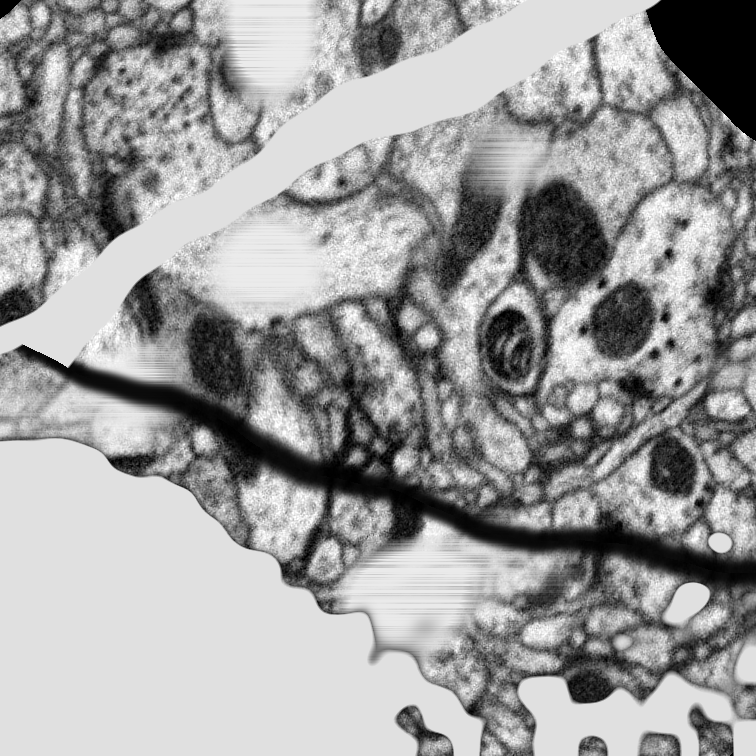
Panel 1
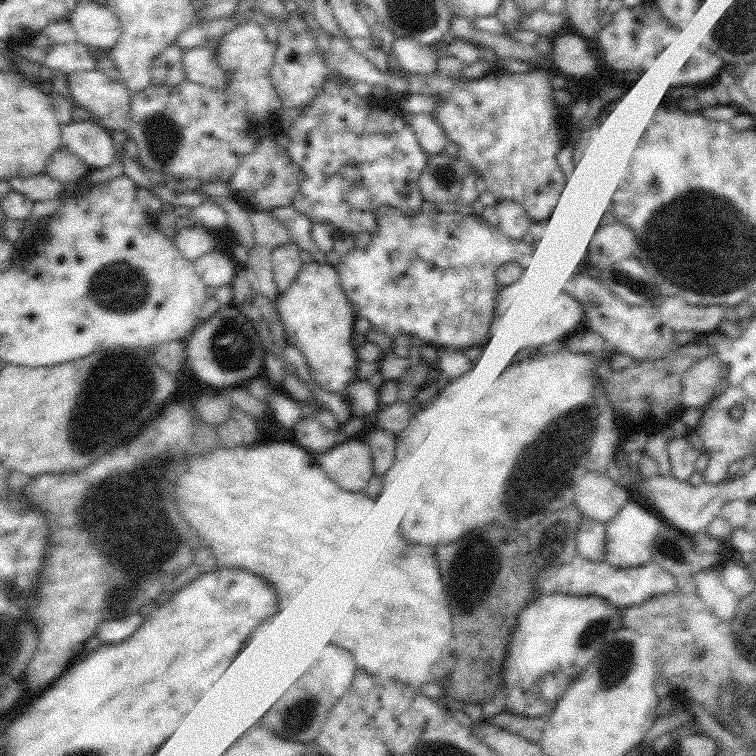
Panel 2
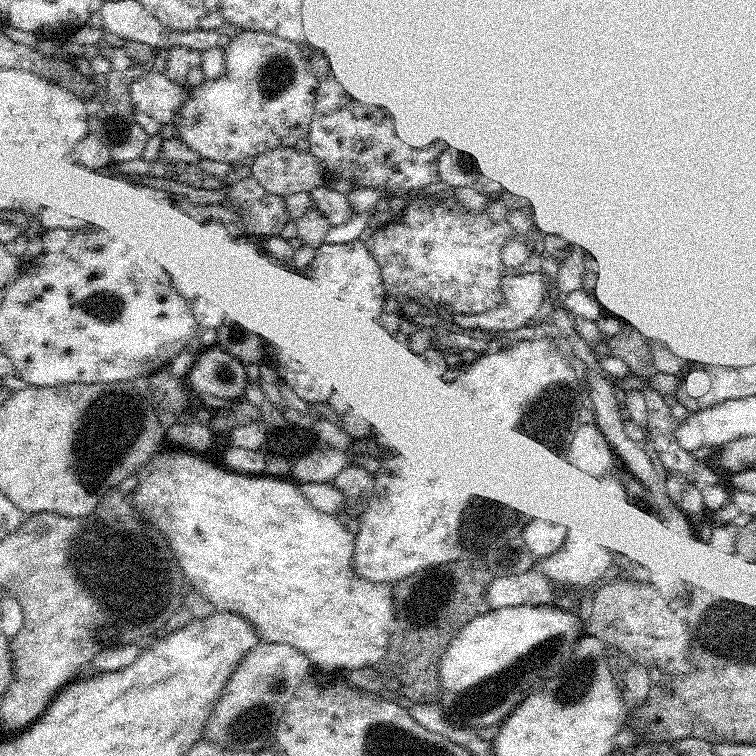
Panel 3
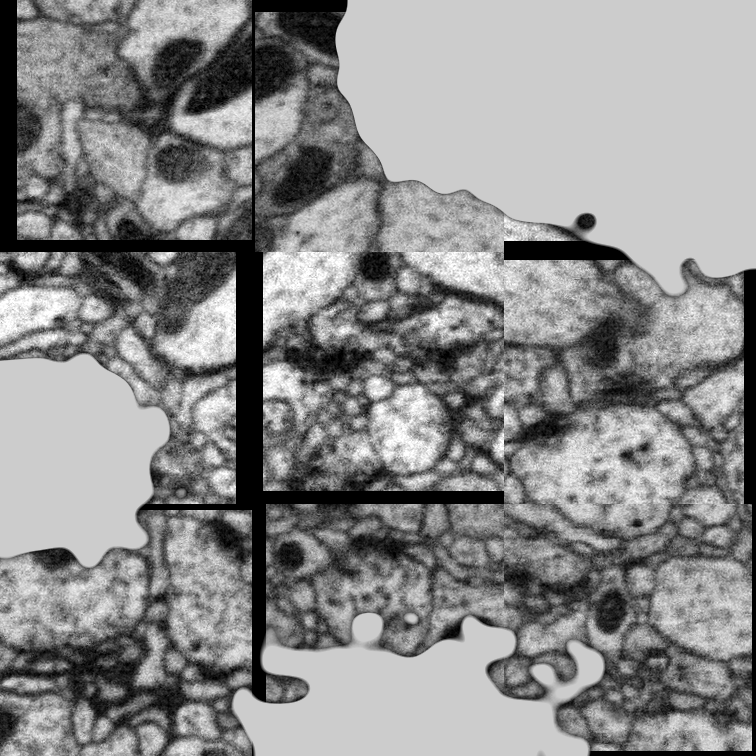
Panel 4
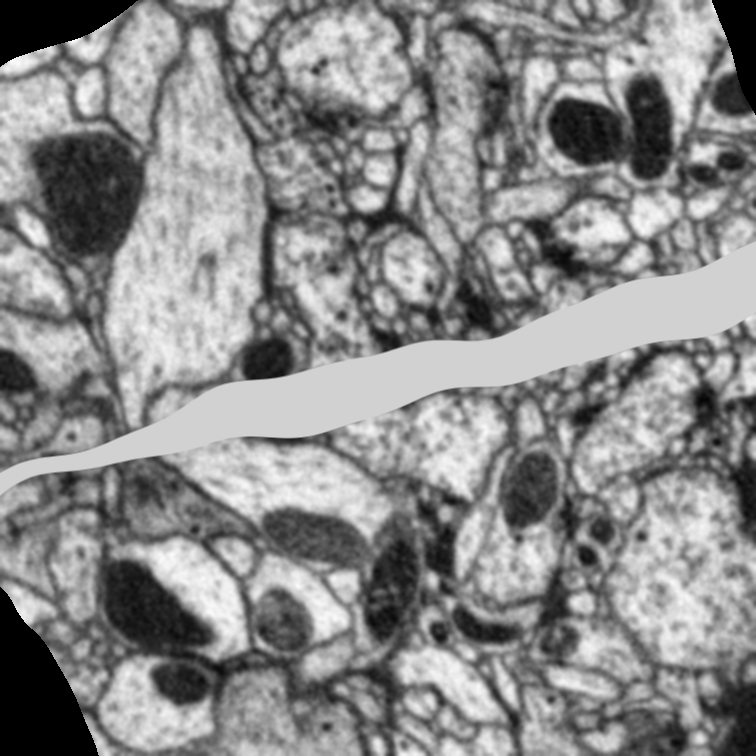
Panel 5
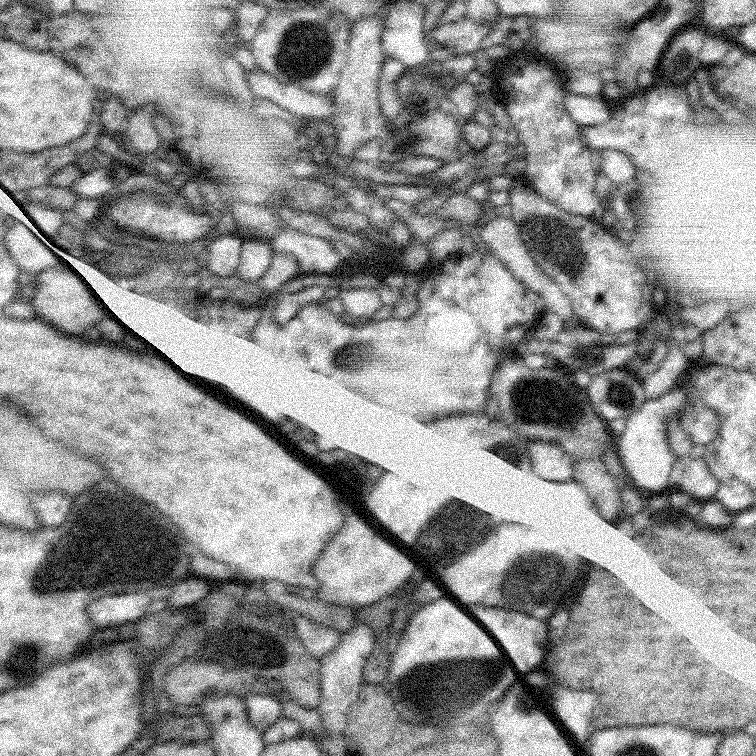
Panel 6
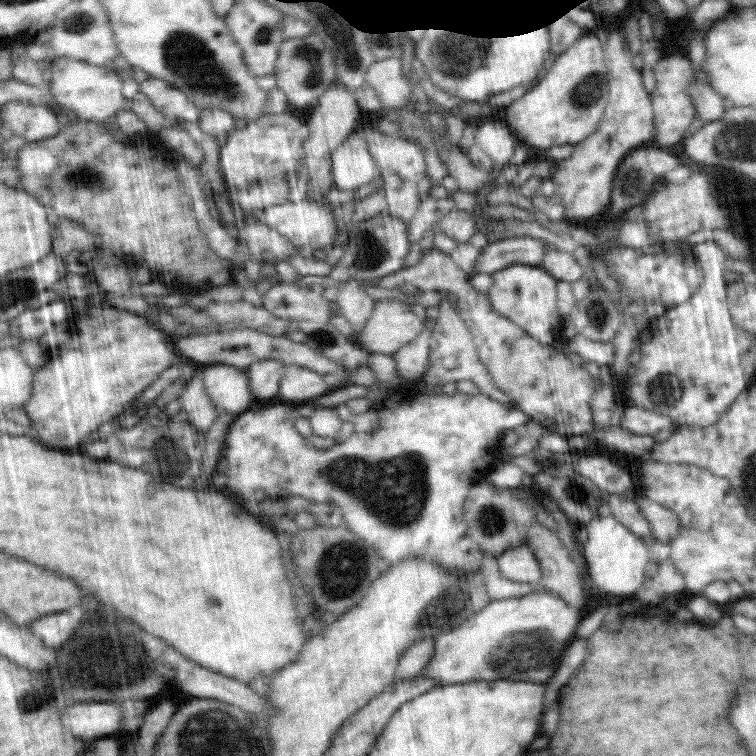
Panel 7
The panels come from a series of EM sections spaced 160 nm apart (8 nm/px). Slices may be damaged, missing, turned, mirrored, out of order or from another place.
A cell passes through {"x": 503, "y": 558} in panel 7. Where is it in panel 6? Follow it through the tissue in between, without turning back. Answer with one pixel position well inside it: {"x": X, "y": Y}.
{"x": 548, "y": 462}

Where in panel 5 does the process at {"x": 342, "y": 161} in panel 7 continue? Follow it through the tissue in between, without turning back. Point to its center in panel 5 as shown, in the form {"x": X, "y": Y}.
{"x": 653, "y": 210}

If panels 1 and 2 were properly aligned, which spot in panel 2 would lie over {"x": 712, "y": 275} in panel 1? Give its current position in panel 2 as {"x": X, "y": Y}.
{"x": 31, "y": 270}

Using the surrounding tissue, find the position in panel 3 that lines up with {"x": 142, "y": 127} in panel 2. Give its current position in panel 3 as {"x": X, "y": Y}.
{"x": 172, "y": 125}

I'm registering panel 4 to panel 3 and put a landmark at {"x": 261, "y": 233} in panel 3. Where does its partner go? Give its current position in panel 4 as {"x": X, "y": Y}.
{"x": 489, "y": 483}

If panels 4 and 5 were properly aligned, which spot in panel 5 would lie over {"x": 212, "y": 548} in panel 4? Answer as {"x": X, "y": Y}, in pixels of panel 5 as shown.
{"x": 598, "y": 440}

